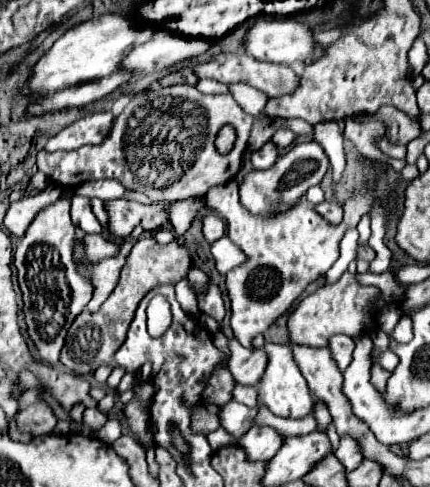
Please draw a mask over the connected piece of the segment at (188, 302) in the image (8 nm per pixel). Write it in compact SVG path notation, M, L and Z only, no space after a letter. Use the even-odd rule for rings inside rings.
M187 279L179 281L175 285L175 291L177 291L177 301L181 303L183 311L189 315L195 315L195 293L187 287Z

